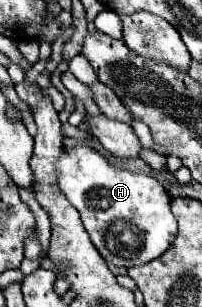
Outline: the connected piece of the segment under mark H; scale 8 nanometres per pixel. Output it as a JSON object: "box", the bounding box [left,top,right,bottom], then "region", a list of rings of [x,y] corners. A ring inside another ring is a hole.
{"box":[57,146,177,268],"region":[[[89,146],[63,148],[57,162],[61,192],[79,210],[85,230],[99,254],[113,266],[131,268],[159,258],[177,236],[167,190],[147,174],[137,174],[111,164]]]}

